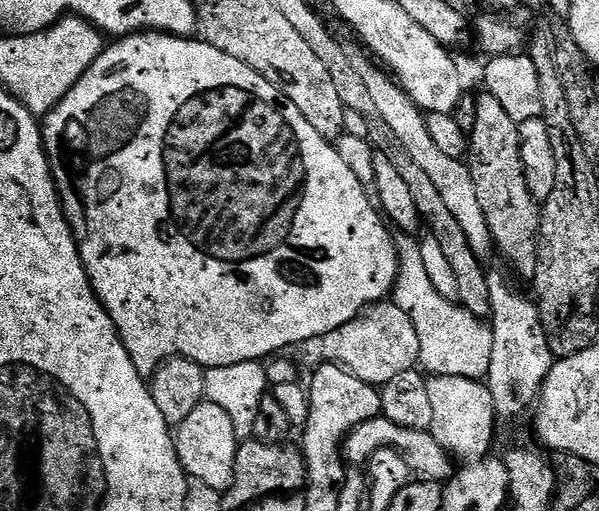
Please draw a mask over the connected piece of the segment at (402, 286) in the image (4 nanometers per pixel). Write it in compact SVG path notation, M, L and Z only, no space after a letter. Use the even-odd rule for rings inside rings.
M409 234L395 238L400 270L393 285L392 299L409 315L420 342L419 366L431 376L485 380L493 354L491 326L480 317L461 308L457 302L438 293L427 276L419 240Z

